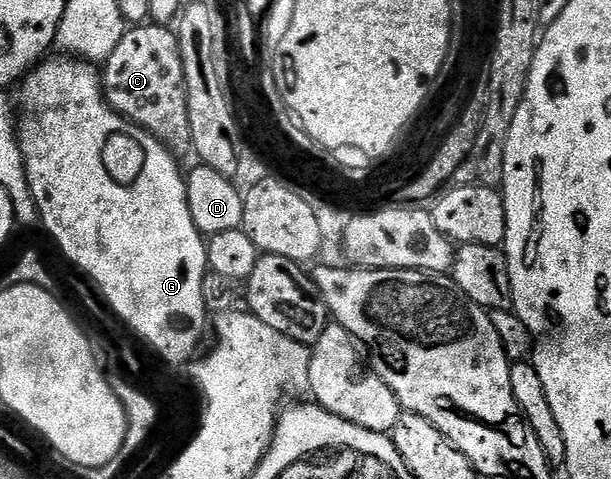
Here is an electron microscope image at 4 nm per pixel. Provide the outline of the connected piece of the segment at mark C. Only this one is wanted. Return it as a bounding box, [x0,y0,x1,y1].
[102,23,192,154]

